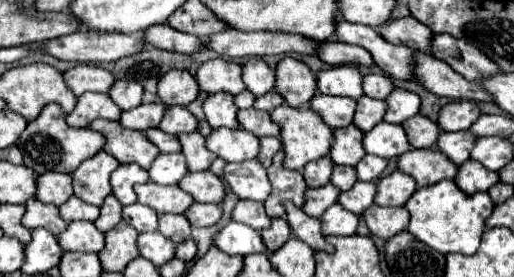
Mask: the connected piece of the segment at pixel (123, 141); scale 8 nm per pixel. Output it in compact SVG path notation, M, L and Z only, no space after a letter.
M95 119L91 123L91 129L105 135L105 151L113 155L119 163L137 163L143 169L149 169L155 157L159 155L159 149L155 143L147 141L147 135L143 131L125 129L117 121L107 119Z

